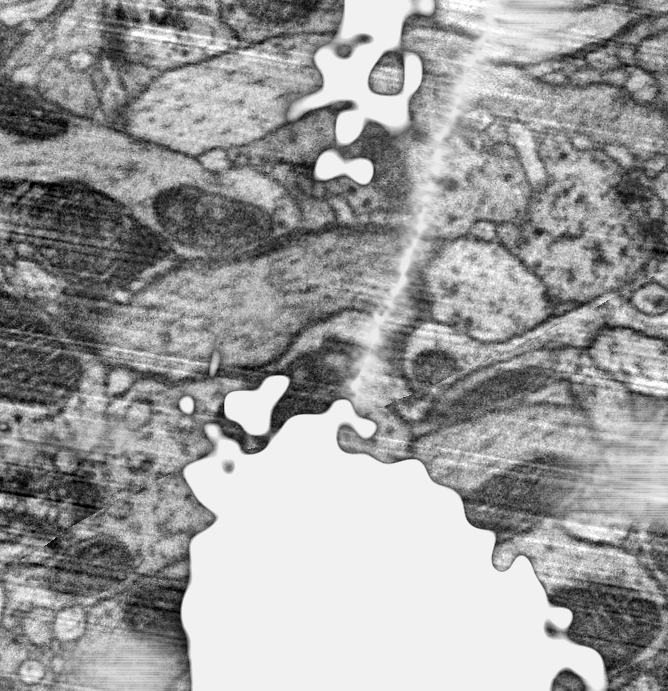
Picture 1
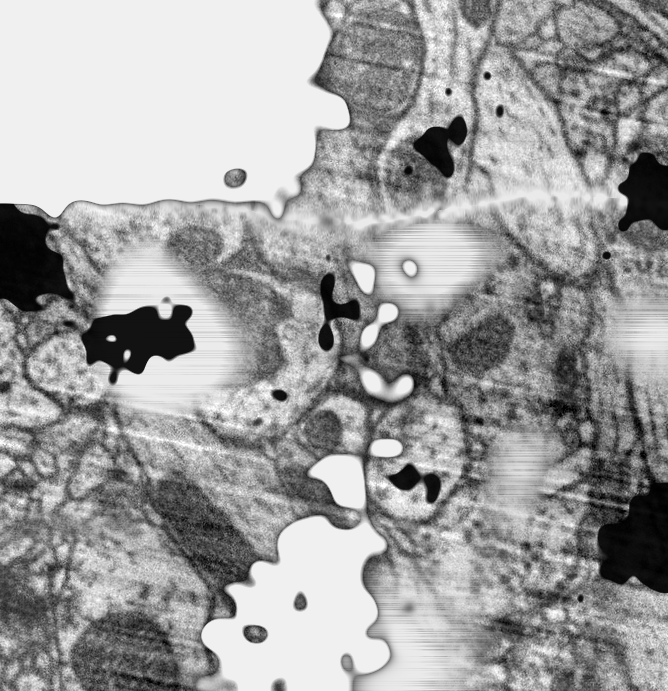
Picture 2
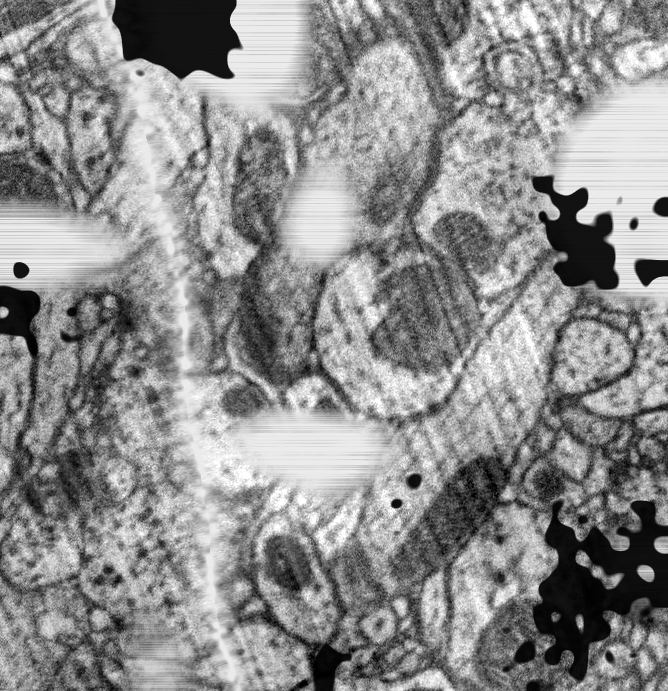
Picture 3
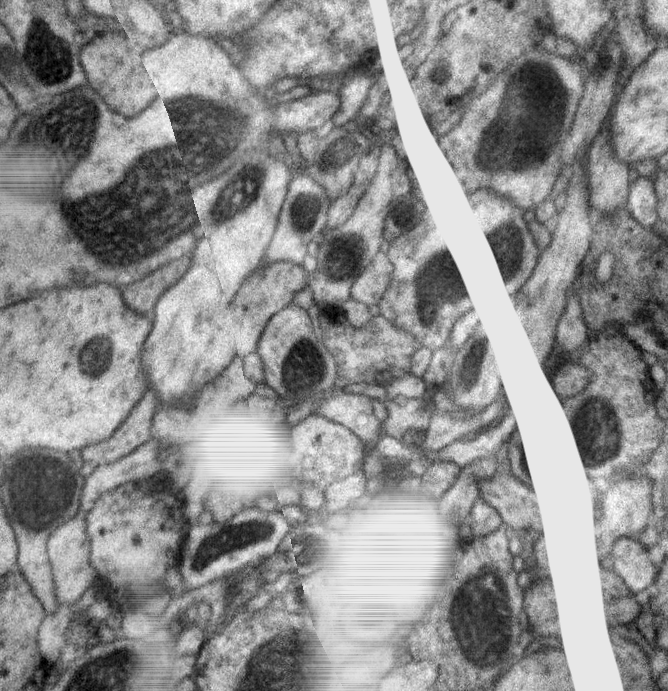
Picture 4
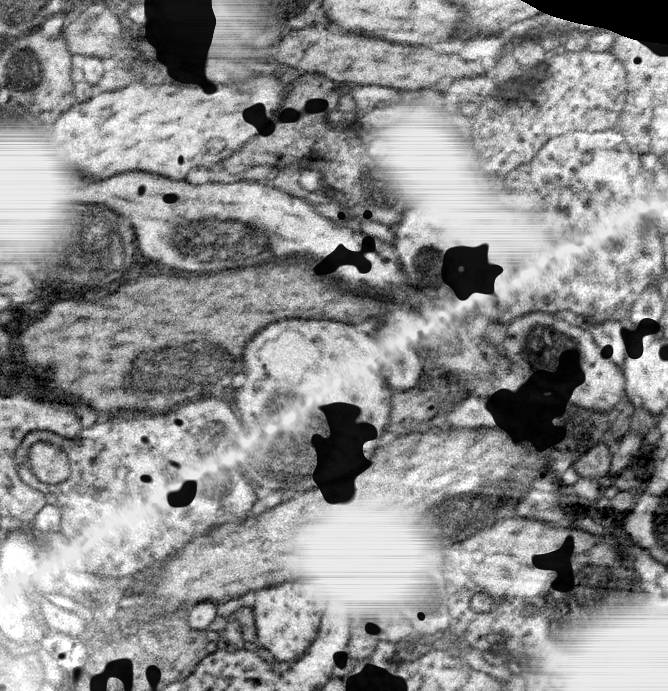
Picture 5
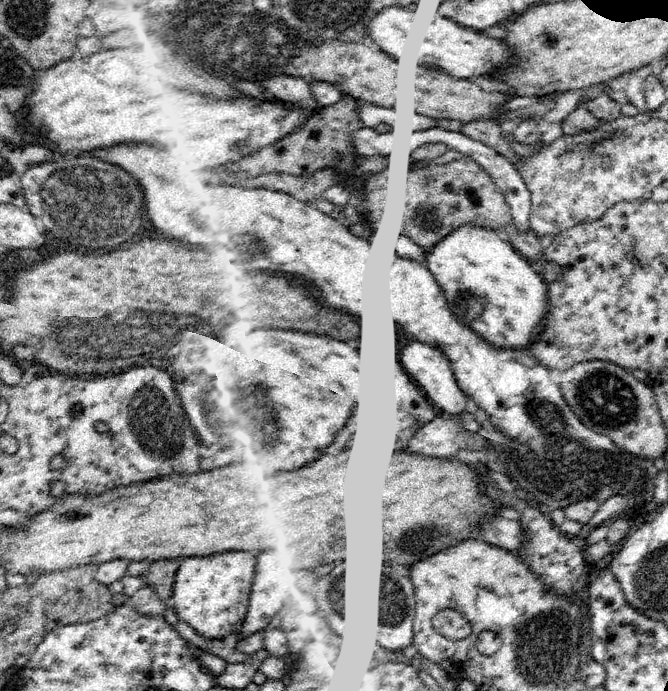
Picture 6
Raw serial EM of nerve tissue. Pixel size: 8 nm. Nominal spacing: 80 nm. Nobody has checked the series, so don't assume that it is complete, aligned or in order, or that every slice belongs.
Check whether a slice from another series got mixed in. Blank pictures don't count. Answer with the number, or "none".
4

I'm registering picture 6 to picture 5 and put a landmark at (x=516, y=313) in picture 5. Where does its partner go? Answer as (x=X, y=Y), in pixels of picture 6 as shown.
(x=583, y=360)

